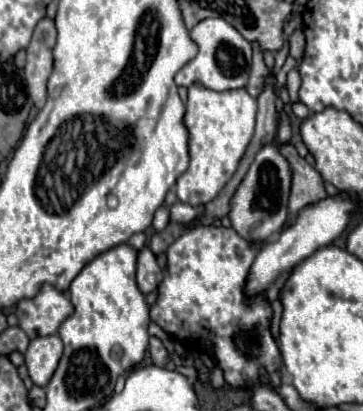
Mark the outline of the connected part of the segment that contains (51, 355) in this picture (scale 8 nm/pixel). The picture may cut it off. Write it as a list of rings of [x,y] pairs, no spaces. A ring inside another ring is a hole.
[[[48,335],[32,339],[28,351],[24,353],[30,379],[38,387],[46,387],[62,355],[62,341],[58,335]]]

